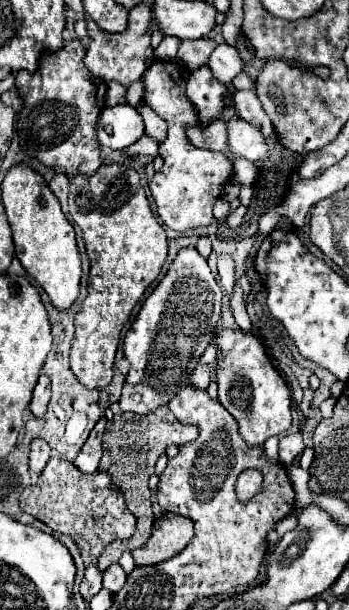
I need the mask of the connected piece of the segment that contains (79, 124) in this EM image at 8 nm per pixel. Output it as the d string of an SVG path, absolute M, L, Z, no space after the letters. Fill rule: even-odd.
M73 39L55 53L43 53L35 73L17 73L17 91L25 103L17 119L17 133L21 149L29 151L41 163L91 175L103 165L95 127L105 107L107 83L83 65L83 57L85 45Z

